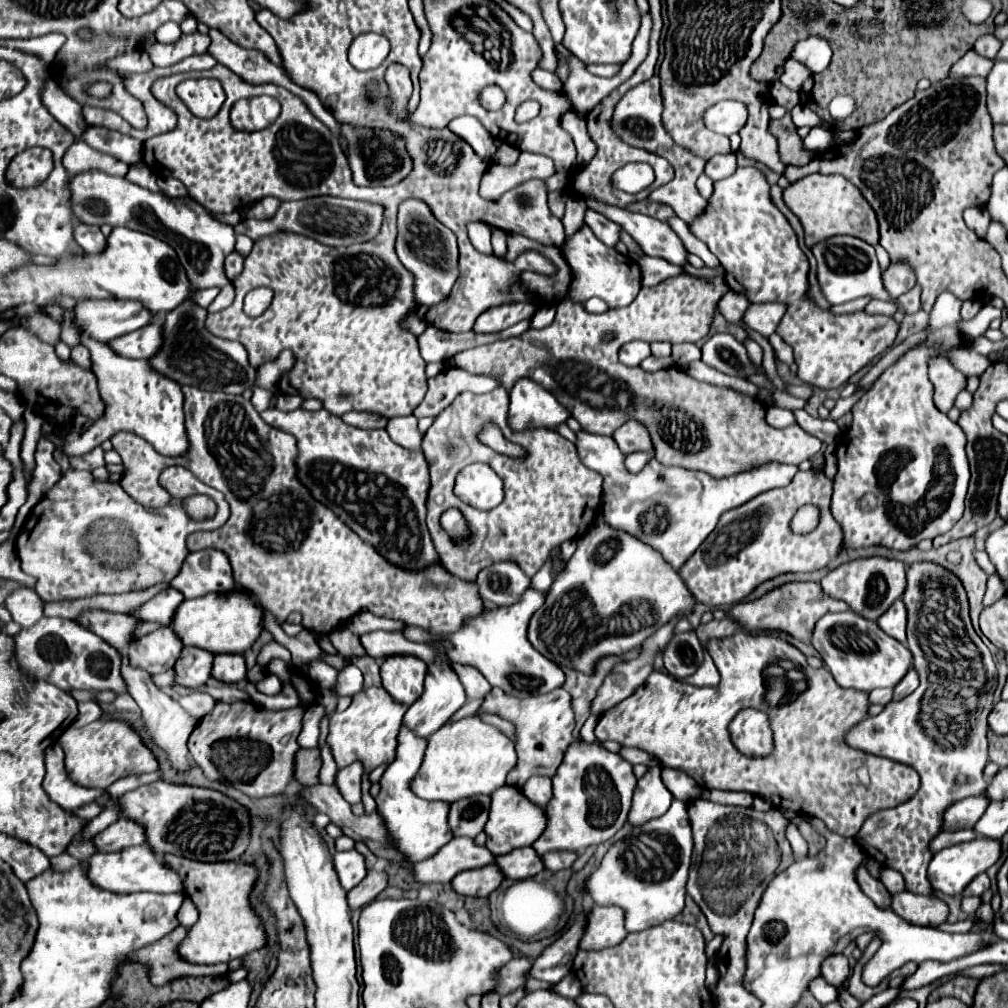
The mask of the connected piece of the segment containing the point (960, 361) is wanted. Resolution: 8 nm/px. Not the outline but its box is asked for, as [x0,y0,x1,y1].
[952,347,990,377]

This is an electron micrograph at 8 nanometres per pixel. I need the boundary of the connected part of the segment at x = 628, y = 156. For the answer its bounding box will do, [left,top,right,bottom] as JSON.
[566,45,674,207]

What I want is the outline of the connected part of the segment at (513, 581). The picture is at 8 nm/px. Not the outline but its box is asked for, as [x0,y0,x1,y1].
[476,561,530,607]

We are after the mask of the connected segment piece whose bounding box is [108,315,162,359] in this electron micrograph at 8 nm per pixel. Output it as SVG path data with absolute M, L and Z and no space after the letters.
M158 315L138 331L112 339L108 347L122 357L148 359L148 355L154 355L156 347L160 347L160 327L162 327L162 315Z

